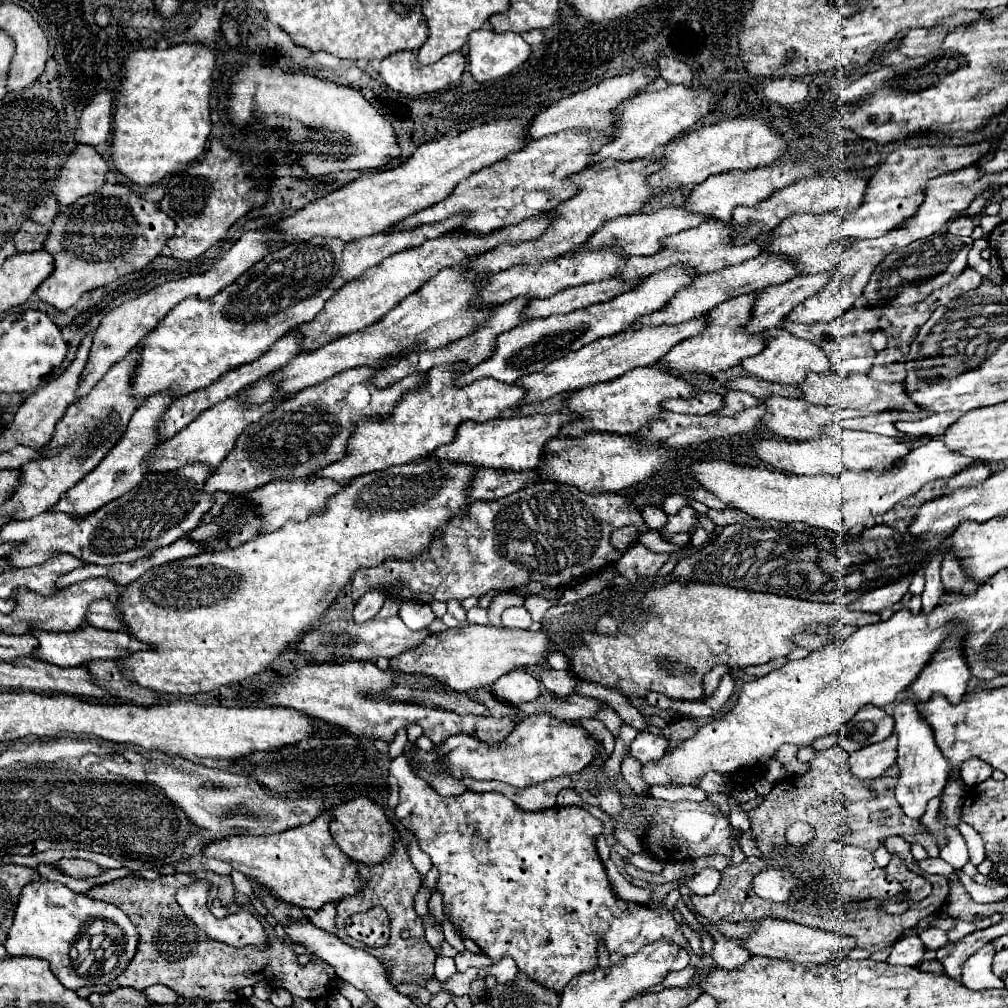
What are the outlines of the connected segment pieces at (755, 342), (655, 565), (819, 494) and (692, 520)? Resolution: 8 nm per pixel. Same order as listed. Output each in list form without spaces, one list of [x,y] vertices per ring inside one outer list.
[[[756,294],[738,296],[728,302],[720,302],[720,306],[716,306],[704,314],[704,320],[706,320],[704,332],[676,344],[668,354],[662,356],[662,360],[658,360],[658,364],[676,376],[684,376],[684,374],[692,374],[692,372],[716,374],[720,370],[728,370],[728,368],[740,364],[748,356],[760,354],[760,350],[764,350],[762,338],[746,334],[742,328],[750,318],[754,302],[756,302]]]
[[[638,542],[614,564],[614,570],[618,574],[626,576],[628,580],[636,580],[640,576],[654,578],[658,574],[658,570],[668,562],[668,558],[670,558],[668,552],[656,554]]]
[[[932,438],[912,448],[892,468],[882,472],[846,472],[842,476],[792,476],[778,470],[740,466],[726,460],[698,460],[692,464],[690,474],[716,498],[726,502],[730,508],[738,508],[756,520],[778,520],[778,522],[802,522],[814,528],[848,534],[852,526],[866,524],[870,518],[886,514],[900,500],[916,494],[926,482],[948,480],[958,470],[974,464],[974,458],[950,450],[942,438]]]
[[[682,508],[676,516],[668,516],[668,522],[666,526],[660,530],[660,534],[666,538],[666,542],[670,542],[668,538],[672,534],[678,534],[678,532],[690,532],[692,528],[698,526],[698,520],[696,520],[696,512],[692,508]]]

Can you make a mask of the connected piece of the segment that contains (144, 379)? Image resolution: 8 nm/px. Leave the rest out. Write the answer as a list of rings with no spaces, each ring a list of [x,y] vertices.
[[[448,218],[438,224],[420,226],[410,232],[380,232],[368,238],[360,238],[356,242],[342,244],[336,238],[314,238],[304,244],[286,244],[280,250],[264,256],[260,262],[256,262],[248,272],[244,272],[236,282],[226,286],[222,292],[208,300],[198,298],[186,298],[176,308],[172,308],[152,330],[146,334],[140,342],[140,356],[136,360],[136,368],[132,372],[132,396],[134,398],[150,398],[160,392],[170,392],[174,398],[180,398],[182,394],[190,394],[194,390],[200,390],[204,386],[210,386],[218,376],[226,374],[228,370],[242,366],[244,362],[252,362],[268,350],[276,340],[280,340],[288,330],[296,328],[298,324],[314,320],[314,316],[324,308],[328,298],[336,294],[344,284],[348,284],[352,278],[360,276],[364,270],[378,266],[384,258],[416,248],[424,244],[426,240],[438,238],[442,234],[452,232],[460,226],[464,218]]]

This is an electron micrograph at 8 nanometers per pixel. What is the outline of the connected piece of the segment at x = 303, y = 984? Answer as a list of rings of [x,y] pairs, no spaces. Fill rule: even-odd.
[[[211,871],[192,874],[172,874],[160,876],[156,880],[144,878],[122,878],[110,884],[94,886],[86,892],[88,898],[102,900],[108,904],[118,906],[126,912],[130,922],[136,926],[140,934],[140,942],[130,966],[116,976],[116,984],[122,988],[144,990],[152,984],[164,984],[174,992],[188,996],[188,994],[204,994],[212,998],[212,1002],[232,1000],[236,1002],[236,994],[242,996],[242,988],[254,986],[258,982],[268,982],[274,988],[284,988],[292,996],[306,998],[306,1000],[324,1000],[330,994],[336,972],[326,962],[310,962],[306,966],[298,964],[298,954],[292,950],[288,942],[278,938],[270,924],[264,926],[265,932],[271,941],[268,950],[256,950],[256,946],[246,948],[232,948],[224,946],[208,938],[202,930],[198,930],[186,914],[176,904],[176,890],[190,880],[206,879],[212,884],[208,893],[208,907],[214,916],[222,918],[227,914],[237,912],[240,907],[249,907],[246,903],[238,906],[235,902],[237,891],[234,888],[231,876],[218,875]],[[219,899],[222,906],[212,906],[214,900]]]

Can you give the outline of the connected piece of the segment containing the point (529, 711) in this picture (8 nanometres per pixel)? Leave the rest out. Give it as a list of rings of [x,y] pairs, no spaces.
[[[542,692],[536,700],[520,704],[518,708],[524,716],[548,712],[550,716],[554,716],[558,720],[574,722],[574,720],[580,720],[580,718],[592,718],[594,712],[600,708],[600,700],[578,696],[578,694],[570,694],[562,700],[562,698],[552,696],[550,692]]]

